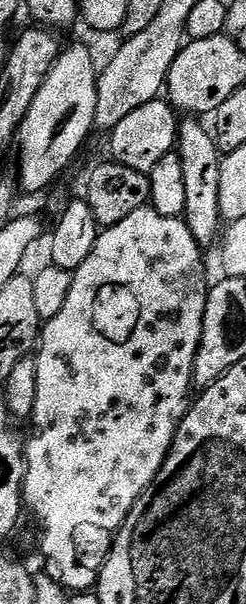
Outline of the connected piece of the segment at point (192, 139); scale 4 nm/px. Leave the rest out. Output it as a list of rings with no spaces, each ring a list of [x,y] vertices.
[[[186,119],[179,124],[176,152],[180,158],[180,167],[184,167],[185,211],[182,217],[198,245],[208,249],[217,235],[219,238],[222,229],[219,199],[223,154],[218,151],[213,132],[207,126],[205,129],[198,121],[201,120]]]

